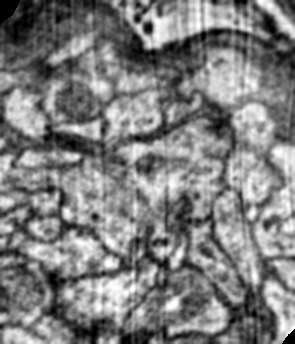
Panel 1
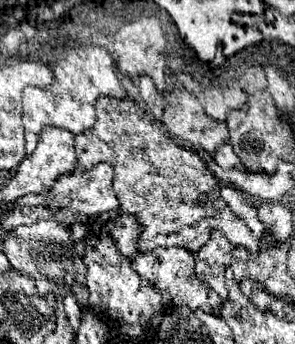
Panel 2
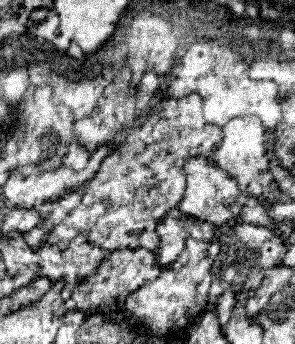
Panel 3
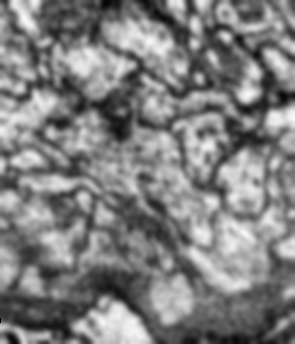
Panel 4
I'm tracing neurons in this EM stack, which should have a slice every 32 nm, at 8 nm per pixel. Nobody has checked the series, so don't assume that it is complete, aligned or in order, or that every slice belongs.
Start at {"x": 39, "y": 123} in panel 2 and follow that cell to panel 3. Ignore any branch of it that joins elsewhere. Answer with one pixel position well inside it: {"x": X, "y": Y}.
{"x": 218, "y": 75}

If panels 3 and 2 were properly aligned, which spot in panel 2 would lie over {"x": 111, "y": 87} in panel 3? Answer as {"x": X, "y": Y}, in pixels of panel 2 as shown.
{"x": 185, "y": 89}

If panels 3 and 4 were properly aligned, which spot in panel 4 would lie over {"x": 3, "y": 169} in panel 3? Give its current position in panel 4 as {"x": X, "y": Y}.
{"x": 14, "y": 202}

